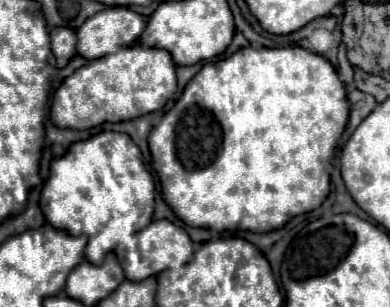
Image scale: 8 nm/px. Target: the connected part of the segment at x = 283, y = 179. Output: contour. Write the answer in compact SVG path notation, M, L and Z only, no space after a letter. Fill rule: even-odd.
M244 47L218 63L206 63L190 79L174 107L152 129L148 145L164 199L186 225L266 233L322 205L330 191L326 163L332 159L346 123L346 87L328 59L302 47Z

